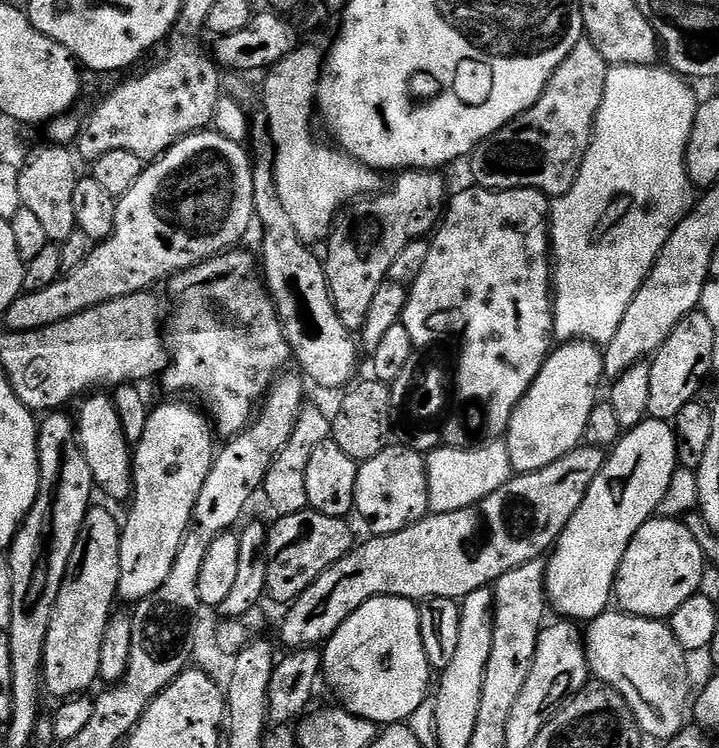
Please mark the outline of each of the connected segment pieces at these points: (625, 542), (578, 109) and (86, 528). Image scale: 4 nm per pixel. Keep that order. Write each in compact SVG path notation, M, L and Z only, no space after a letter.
M646 418L616 441L602 470L590 482L582 506L578 506L574 518L560 531L547 557L544 590L557 617L591 622L609 611L618 566L636 531L657 515L677 467L676 434L669 421Z
M581 38L566 54L562 66L554 70L554 74L544 87L544 93L518 118L514 118L506 126L499 128L490 138L486 138L471 154L472 176L481 188L490 188L493 192L529 188L543 192L549 198L565 196L574 186L580 173L584 156L592 141L592 130L596 127L596 115L602 106L602 98L606 90L608 77L606 58L598 52L596 46L587 38Z
M93 506L88 509L82 522L82 530L78 534L78 542L74 542L74 554L70 554L70 562L66 570L66 578L62 582L62 590L58 590L58 602L54 606L54 614L50 618L50 630L46 634L44 647L44 670L42 684L52 696L71 698L87 693L92 683L100 680L100 659L102 658L102 638L108 629L108 619L112 616L114 605L118 600L118 578L120 577L120 529L121 521L108 508Z

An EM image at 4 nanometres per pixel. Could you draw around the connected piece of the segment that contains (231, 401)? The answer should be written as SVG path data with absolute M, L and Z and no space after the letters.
M240 251L221 252L179 273L171 281L176 291L176 309L166 320L166 340L172 349L162 373L164 388L168 392L193 392L201 400L199 403L213 429L219 435L221 432L224 438L237 436L248 426L272 383L289 367L292 356L292 347L258 271L257 257L253 253L252 257L250 253Z

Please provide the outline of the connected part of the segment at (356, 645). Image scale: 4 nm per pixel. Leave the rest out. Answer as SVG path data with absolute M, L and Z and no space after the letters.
M375 596L367 600L322 648L322 676L336 691L346 711L387 726L411 721L414 710L429 699L430 669L422 650L420 609L403 596Z

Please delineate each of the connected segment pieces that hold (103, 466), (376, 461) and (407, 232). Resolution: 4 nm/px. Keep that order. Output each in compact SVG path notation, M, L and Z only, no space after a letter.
M92 394L87 398L81 399L80 413L75 413L76 422L76 439L80 442L80 449L86 458L86 466L90 466L92 471L92 479L95 487L100 488L112 500L127 501L132 494L132 452L128 439L124 436L122 430L122 422L118 418L118 410L114 406L111 395L96 396L100 394Z
M393 443L384 448L382 454L374 454L374 458L363 461L358 467L358 482L354 486L355 515L360 515L368 523L369 533L372 536L398 534L406 530L414 522L429 515L428 506L428 461L425 453L415 452L402 445Z
M436 170L401 171L392 184L392 192L384 190L357 199L337 212L326 241L326 271L332 301L348 329L363 329L370 302L374 302L378 286L388 279L397 252L401 252L409 240L427 237L437 227L446 208L444 180L440 175Z

